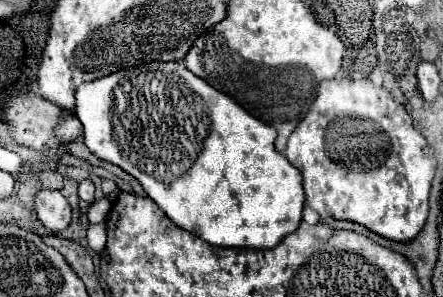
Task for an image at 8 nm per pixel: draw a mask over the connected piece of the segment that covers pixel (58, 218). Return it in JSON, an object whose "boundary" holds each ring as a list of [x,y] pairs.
{"boundary":[[[41,190],[35,200],[35,212],[43,226],[53,234],[63,232],[71,222],[71,206],[57,190]]]}

